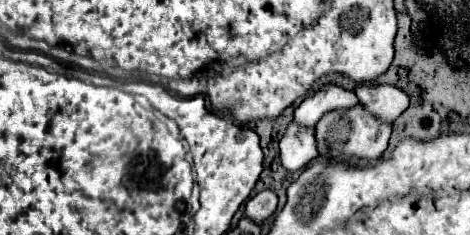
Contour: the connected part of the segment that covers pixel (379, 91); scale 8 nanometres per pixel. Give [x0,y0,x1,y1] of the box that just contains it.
[354,84,410,124]

